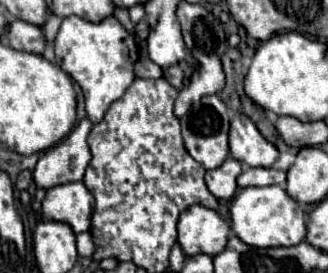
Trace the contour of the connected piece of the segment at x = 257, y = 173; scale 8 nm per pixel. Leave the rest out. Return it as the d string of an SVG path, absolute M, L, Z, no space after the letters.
M245 167L243 173L237 177L239 187L263 187L263 185L283 185L285 171L277 171L271 167Z

